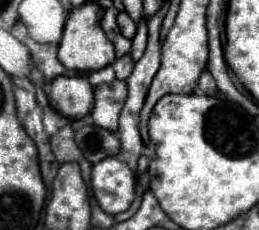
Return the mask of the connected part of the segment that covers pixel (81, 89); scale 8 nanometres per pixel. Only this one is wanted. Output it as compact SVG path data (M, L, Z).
M56 77L50 83L50 105L70 119L84 117L92 109L92 93L86 77Z

